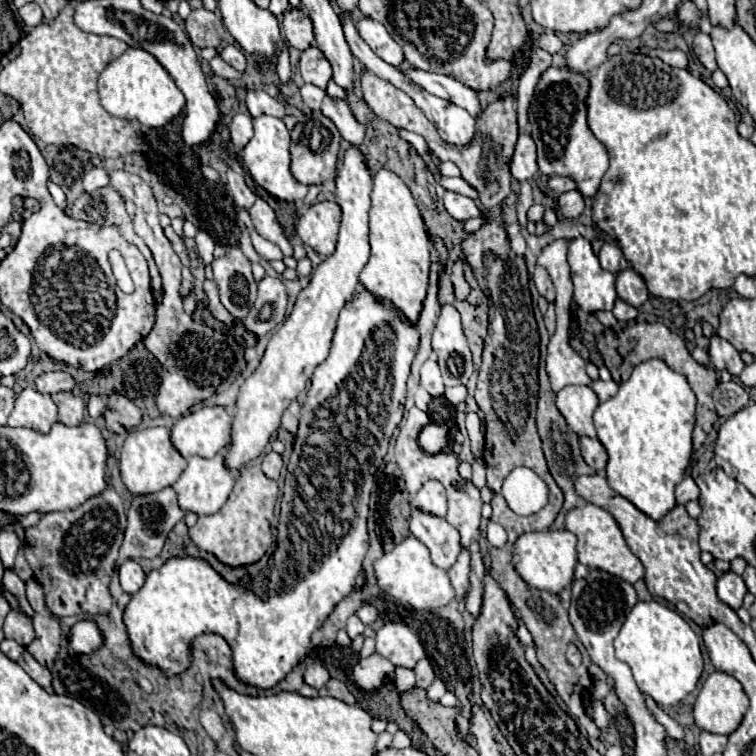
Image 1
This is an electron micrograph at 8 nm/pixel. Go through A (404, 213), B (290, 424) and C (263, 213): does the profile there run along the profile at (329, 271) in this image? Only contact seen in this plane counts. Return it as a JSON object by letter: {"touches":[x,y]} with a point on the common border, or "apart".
{"A":{"touches":[368,234]},"B":{"touches":[285,409]},"C":"apart"}

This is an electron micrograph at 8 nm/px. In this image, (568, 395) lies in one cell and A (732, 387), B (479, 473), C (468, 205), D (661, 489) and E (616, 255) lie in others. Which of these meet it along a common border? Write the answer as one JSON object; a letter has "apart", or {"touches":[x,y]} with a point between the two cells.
{"A":"apart","B":"apart","C":"apart","D":{"touches":[593,420]},"E":"apart"}

